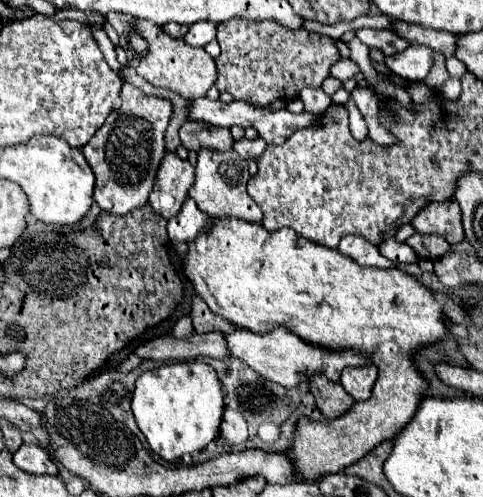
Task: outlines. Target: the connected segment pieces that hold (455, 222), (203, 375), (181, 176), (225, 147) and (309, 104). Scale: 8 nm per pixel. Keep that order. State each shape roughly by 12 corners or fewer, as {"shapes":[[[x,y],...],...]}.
{"shapes":[[[428,205],[412,219],[418,233],[464,241],[460,205]],[[204,361],[136,381],[132,411],[168,463],[220,435],[224,395]],[[166,151],[148,203],[170,219],[192,185],[192,165]],[[188,123],[180,141],[188,151],[230,151],[230,129]],[[304,89],[300,99],[308,113],[324,113],[332,105],[322,89]]]}

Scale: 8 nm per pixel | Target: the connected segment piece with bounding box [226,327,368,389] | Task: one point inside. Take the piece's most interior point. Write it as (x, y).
(281, 357)

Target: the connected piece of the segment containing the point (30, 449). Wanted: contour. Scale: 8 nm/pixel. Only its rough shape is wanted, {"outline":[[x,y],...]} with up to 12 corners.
{"outline":[[22,443],[12,459],[26,473],[58,475],[48,451]]}

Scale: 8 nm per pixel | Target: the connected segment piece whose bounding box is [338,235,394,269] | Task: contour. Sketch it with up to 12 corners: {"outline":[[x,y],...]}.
{"outline":[[346,235],[340,253],[356,263],[394,267],[376,245],[360,235]]}

